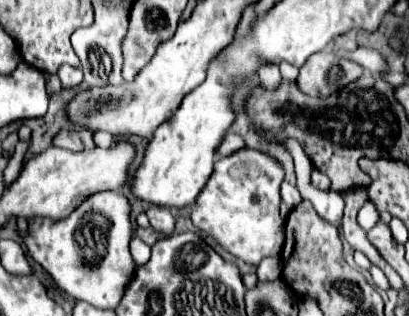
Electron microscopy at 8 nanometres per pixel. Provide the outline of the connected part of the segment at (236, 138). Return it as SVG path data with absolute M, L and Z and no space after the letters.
M228 131L226 135L224 135L224 139L220 141L220 145L218 145L218 157L224 157L224 155L230 155L232 151L238 151L238 149L242 149L244 147L244 141L242 141L242 137L240 135L236 135L236 133L232 133L232 131Z

